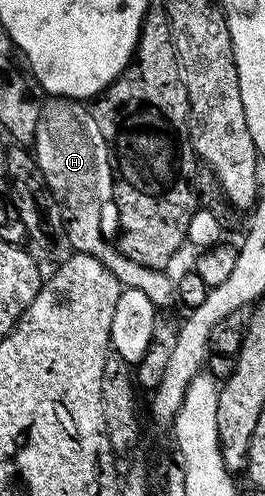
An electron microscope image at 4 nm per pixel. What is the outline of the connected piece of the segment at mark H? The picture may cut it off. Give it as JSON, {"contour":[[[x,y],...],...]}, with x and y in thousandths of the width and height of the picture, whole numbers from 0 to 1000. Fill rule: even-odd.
{"contour":[[[170,198],[136,270],[136,329],[162,339],[170,365],[238,421],[249,470],[260,472],[275,508],[306,506],[385,526],[385,534],[415,542],[430,558],[445,558],[457,575],[551,591],[551,599],[566,599],[592,621],[619,623],[634,601],[645,605],[657,595],[653,565],[634,565],[638,548],[600,538],[521,534],[521,526],[464,514],[434,488],[408,490],[377,460],[392,415],[404,409],[411,415],[430,401],[430,355],[408,286],[400,276],[385,276],[343,222],[298,200]]]}

